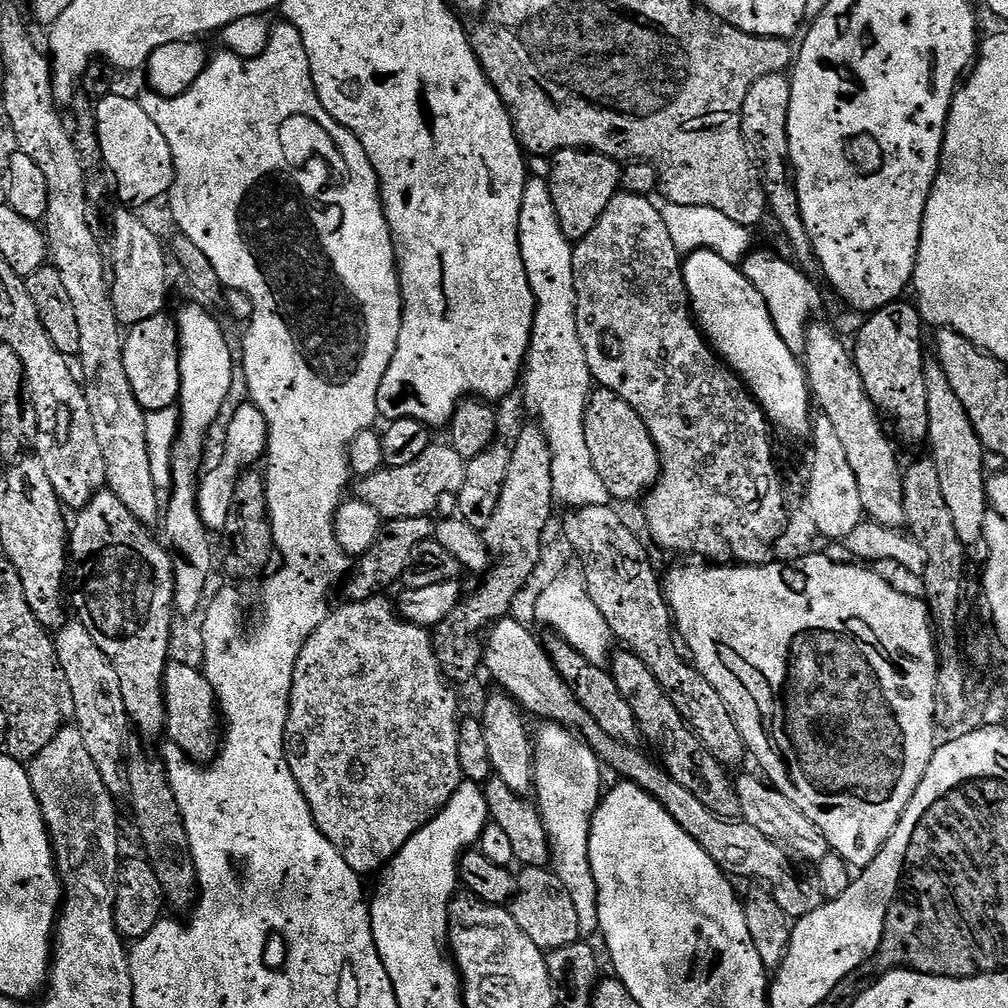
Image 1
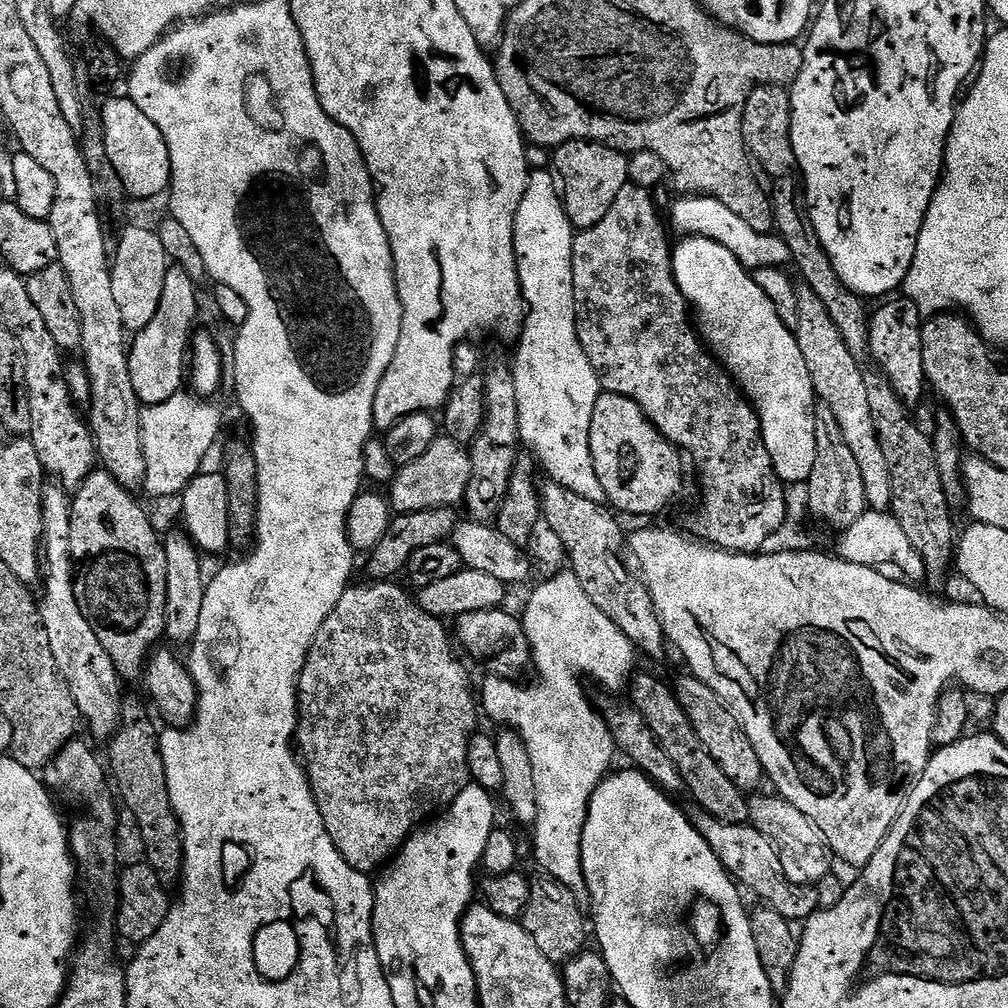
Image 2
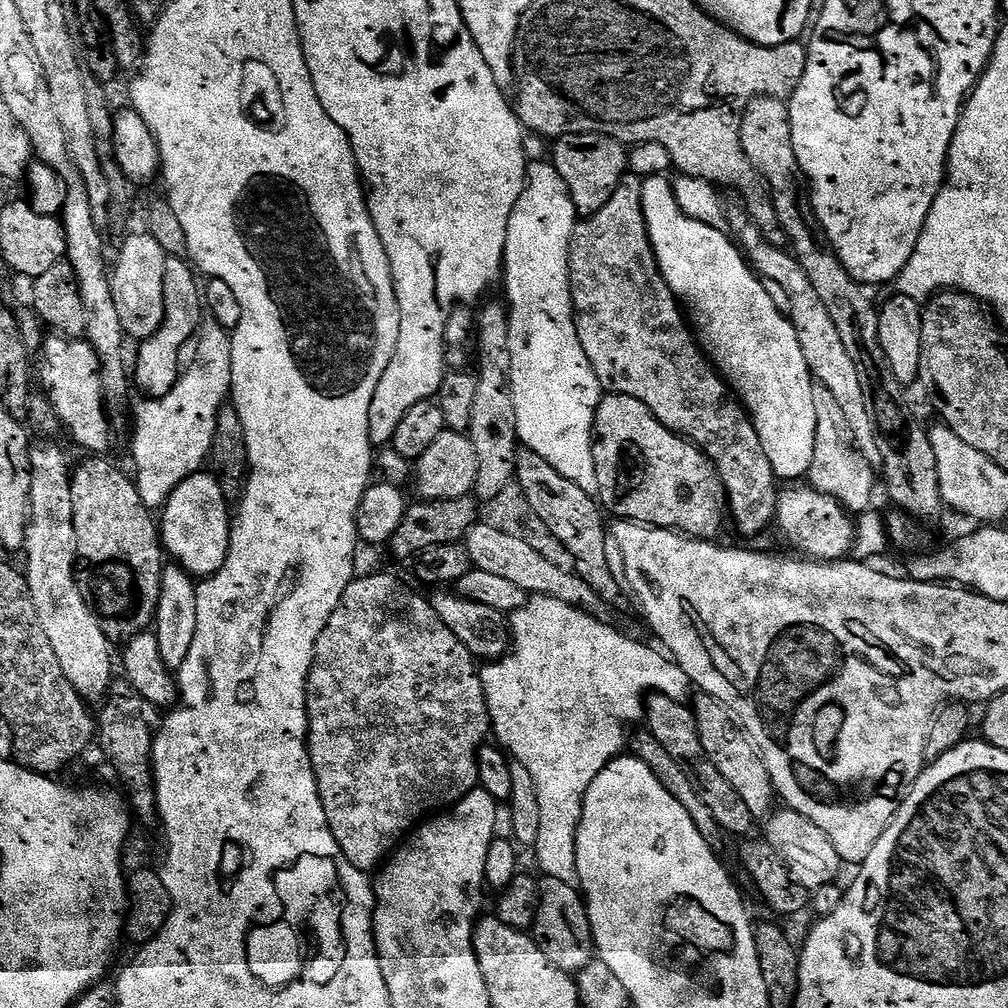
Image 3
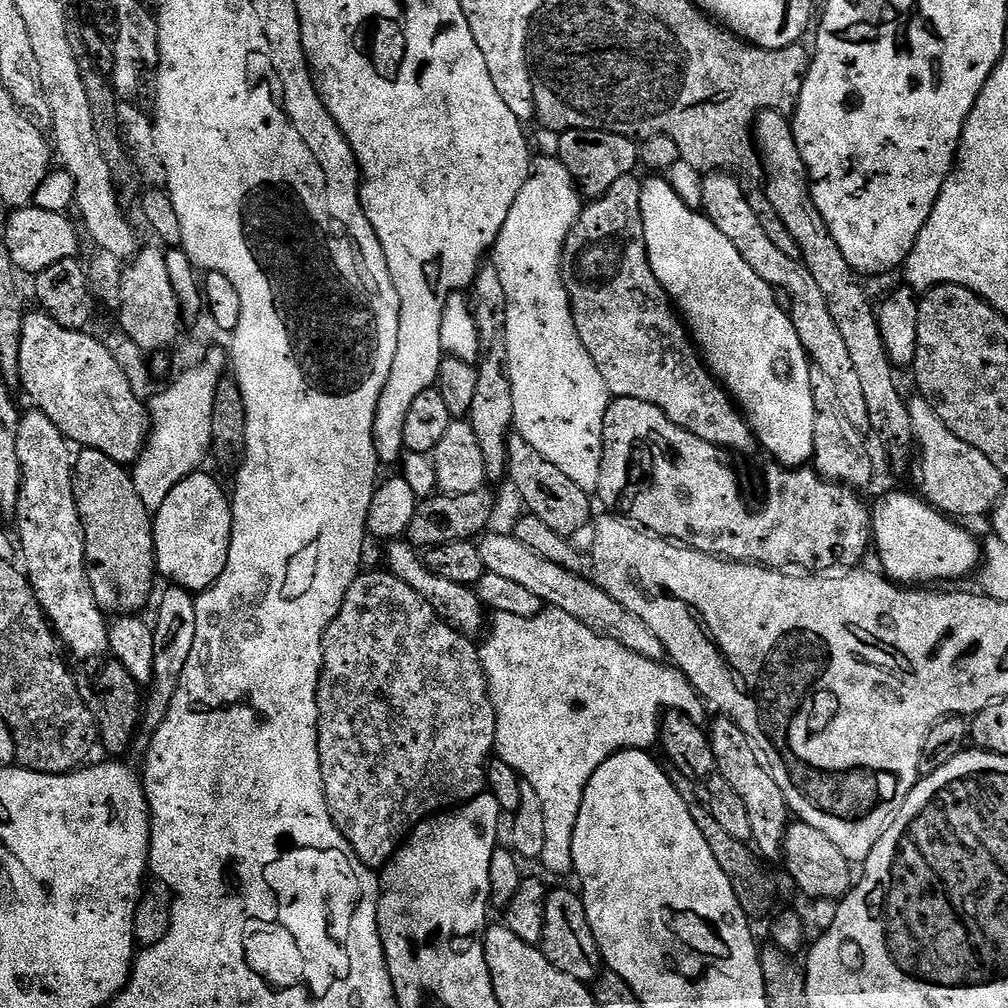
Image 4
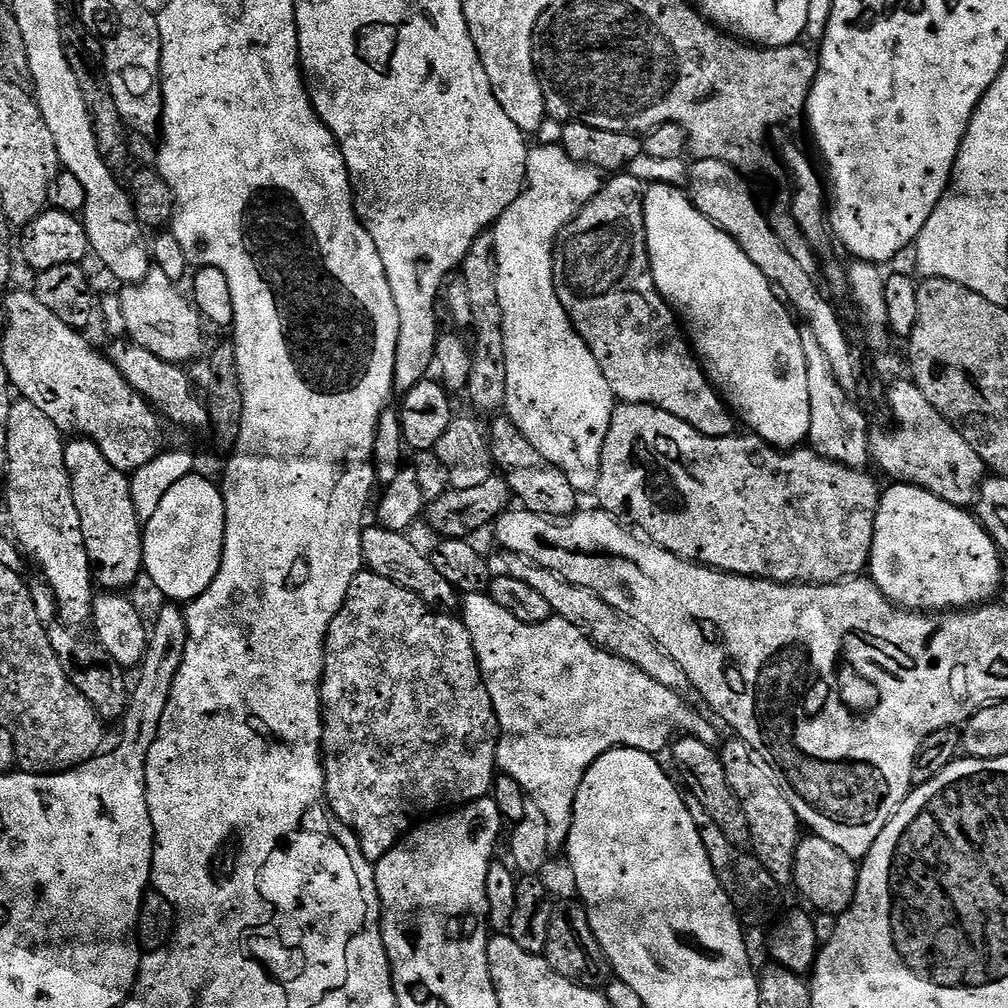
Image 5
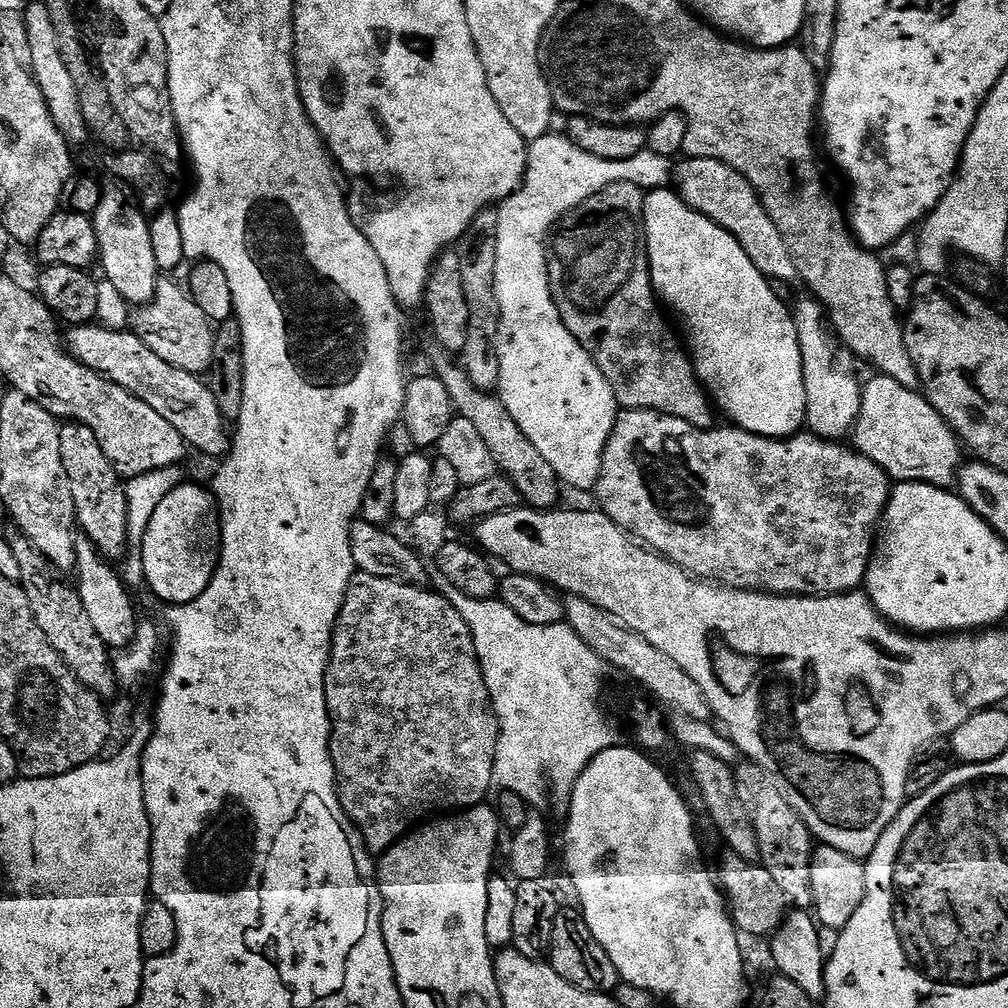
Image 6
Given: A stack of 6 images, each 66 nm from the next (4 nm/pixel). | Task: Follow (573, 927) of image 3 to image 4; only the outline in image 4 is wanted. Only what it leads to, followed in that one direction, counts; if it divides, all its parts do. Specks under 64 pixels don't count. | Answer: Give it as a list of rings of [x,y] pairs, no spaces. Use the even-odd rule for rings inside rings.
[[[553,887],[546,902],[546,926],[538,945],[544,957],[562,974],[585,982],[595,981],[602,971],[600,947],[590,930],[590,918],[579,891]]]

